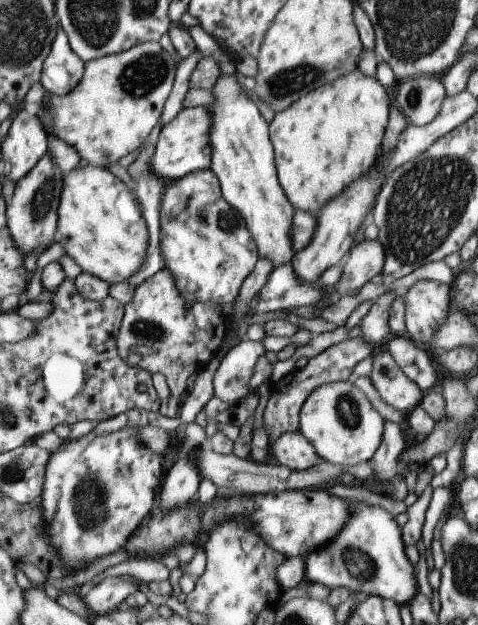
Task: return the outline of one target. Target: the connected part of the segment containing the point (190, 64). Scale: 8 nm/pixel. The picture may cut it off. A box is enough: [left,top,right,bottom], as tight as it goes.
[160,48,201,127]

